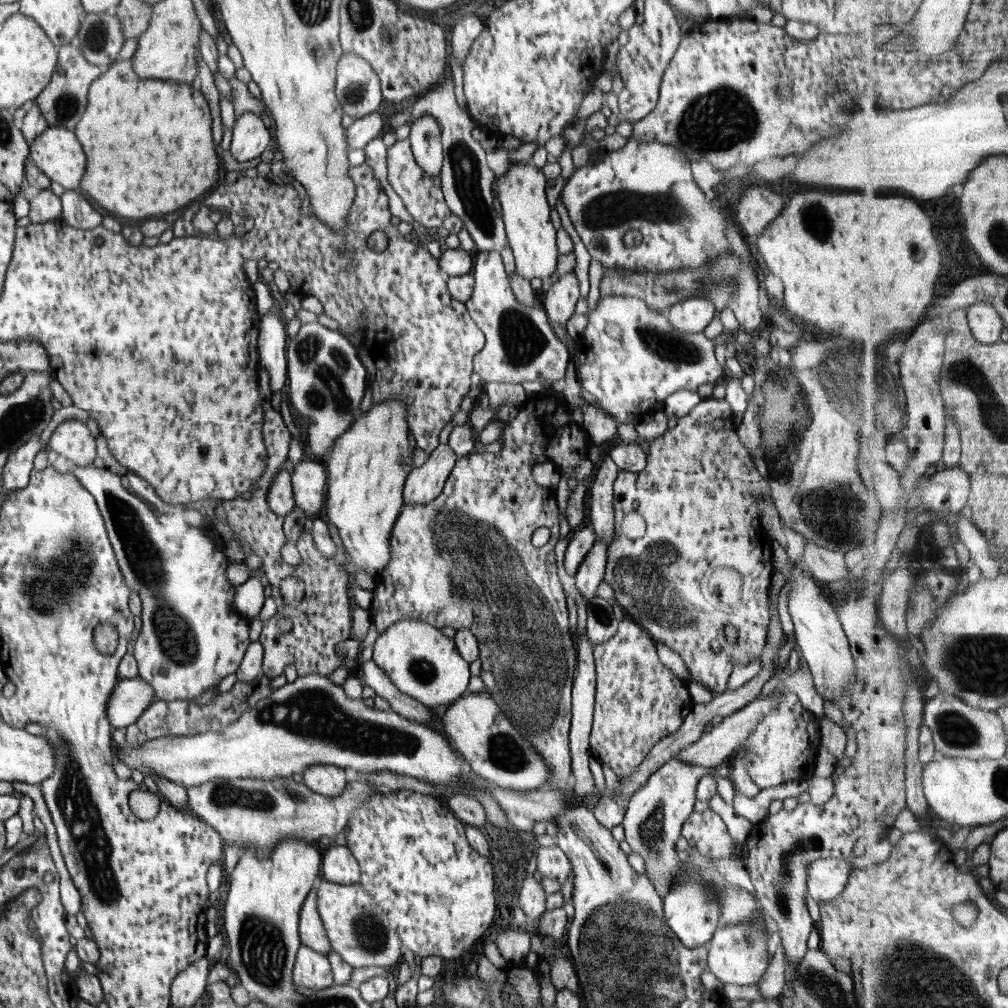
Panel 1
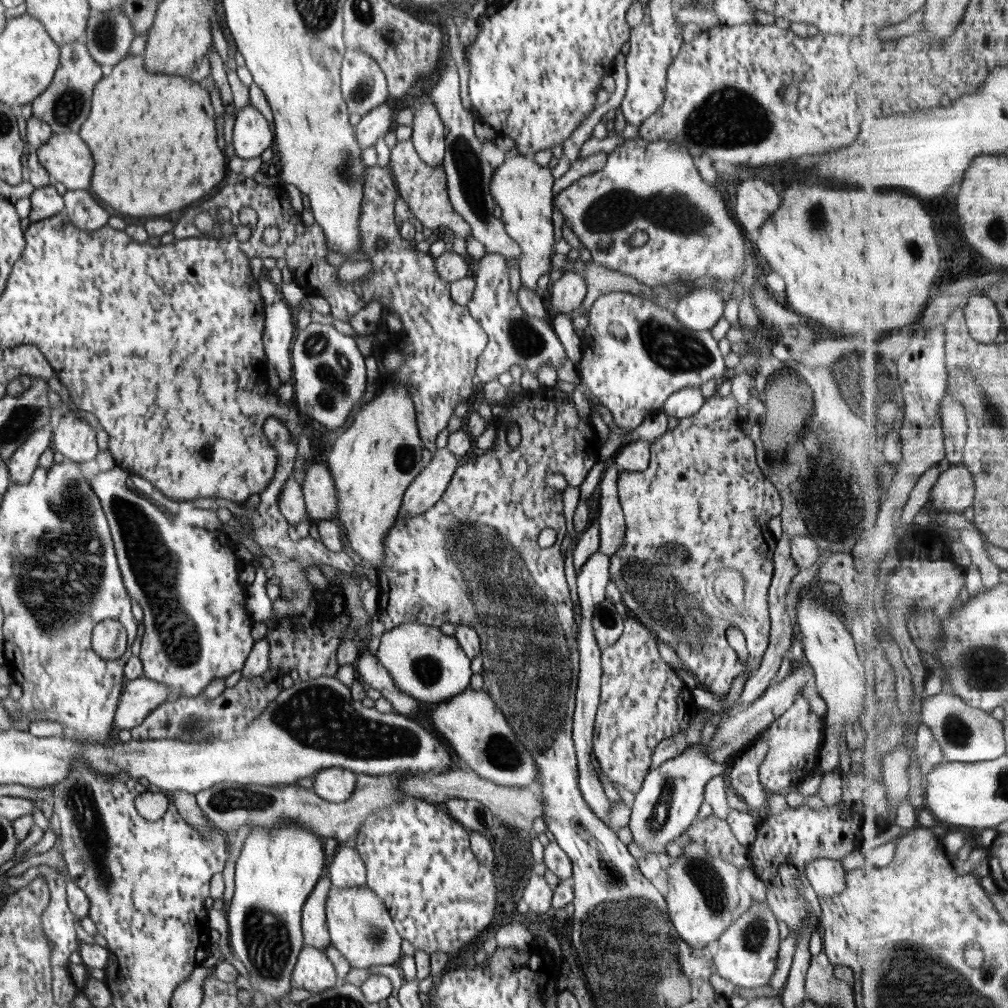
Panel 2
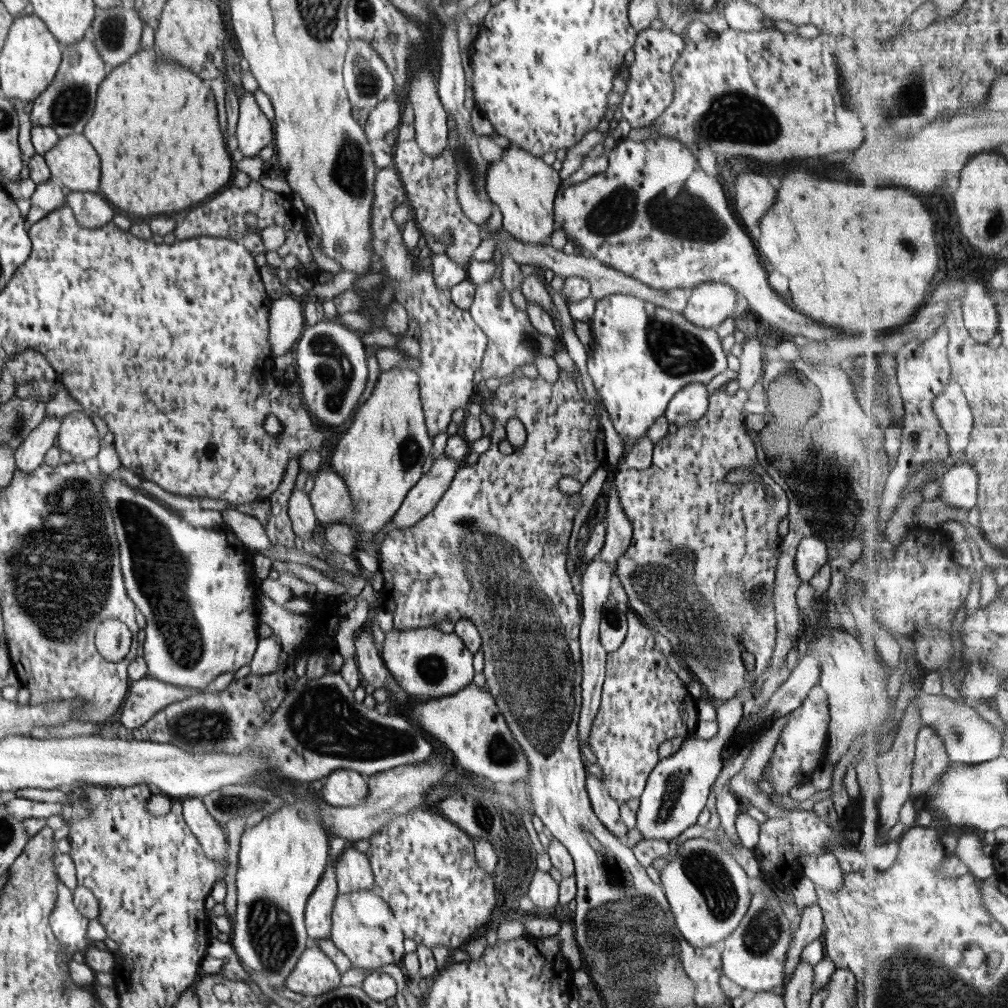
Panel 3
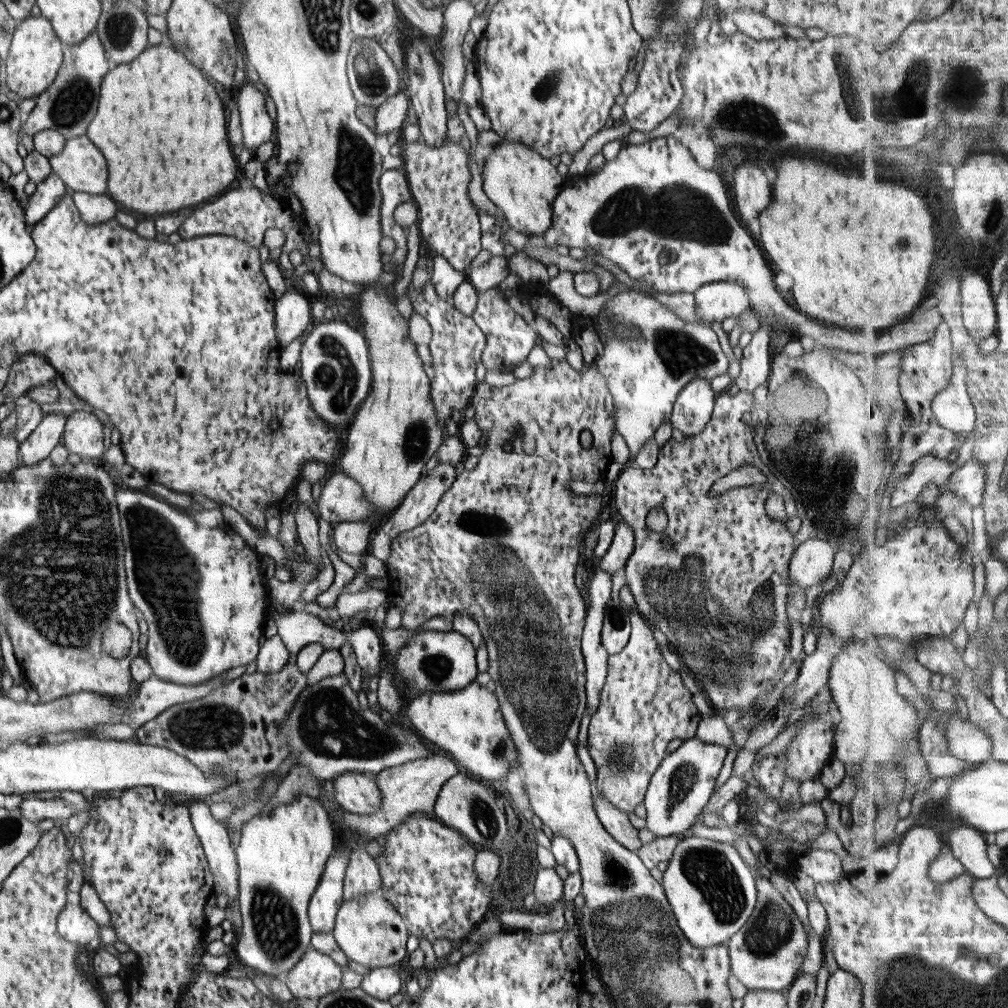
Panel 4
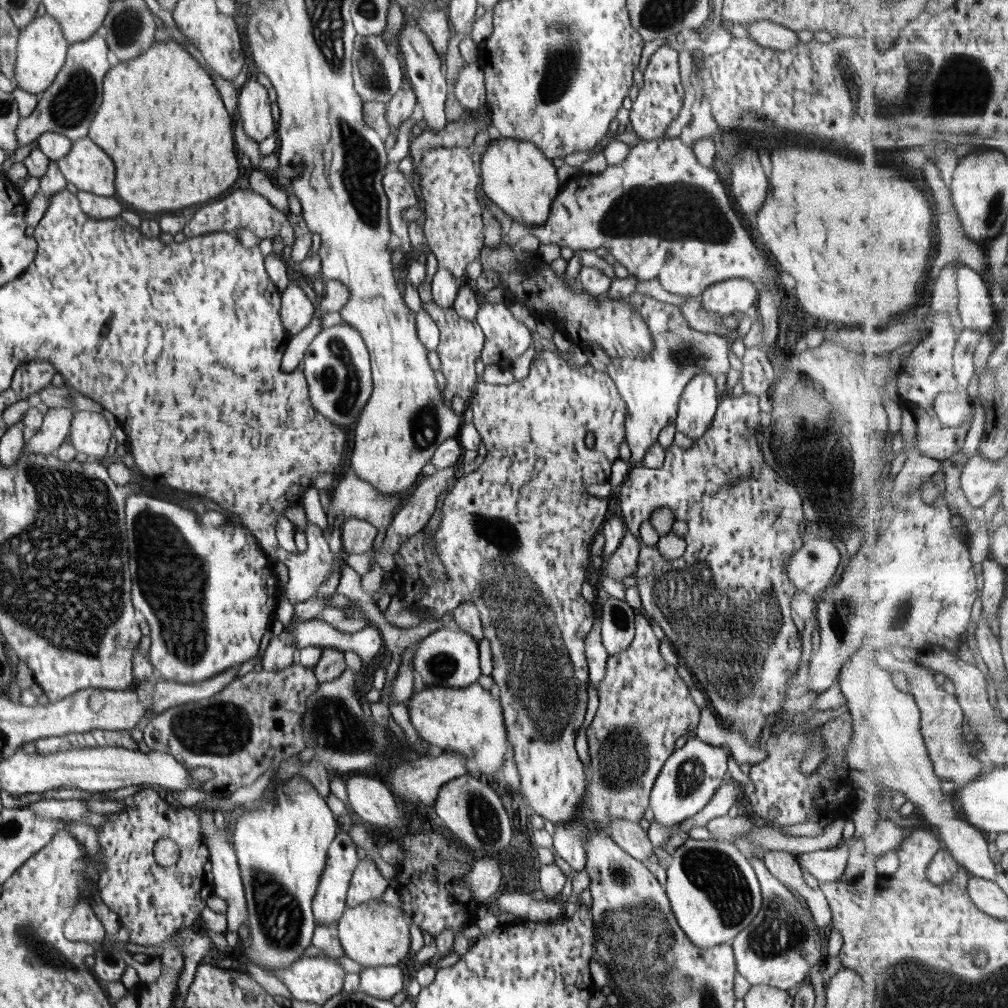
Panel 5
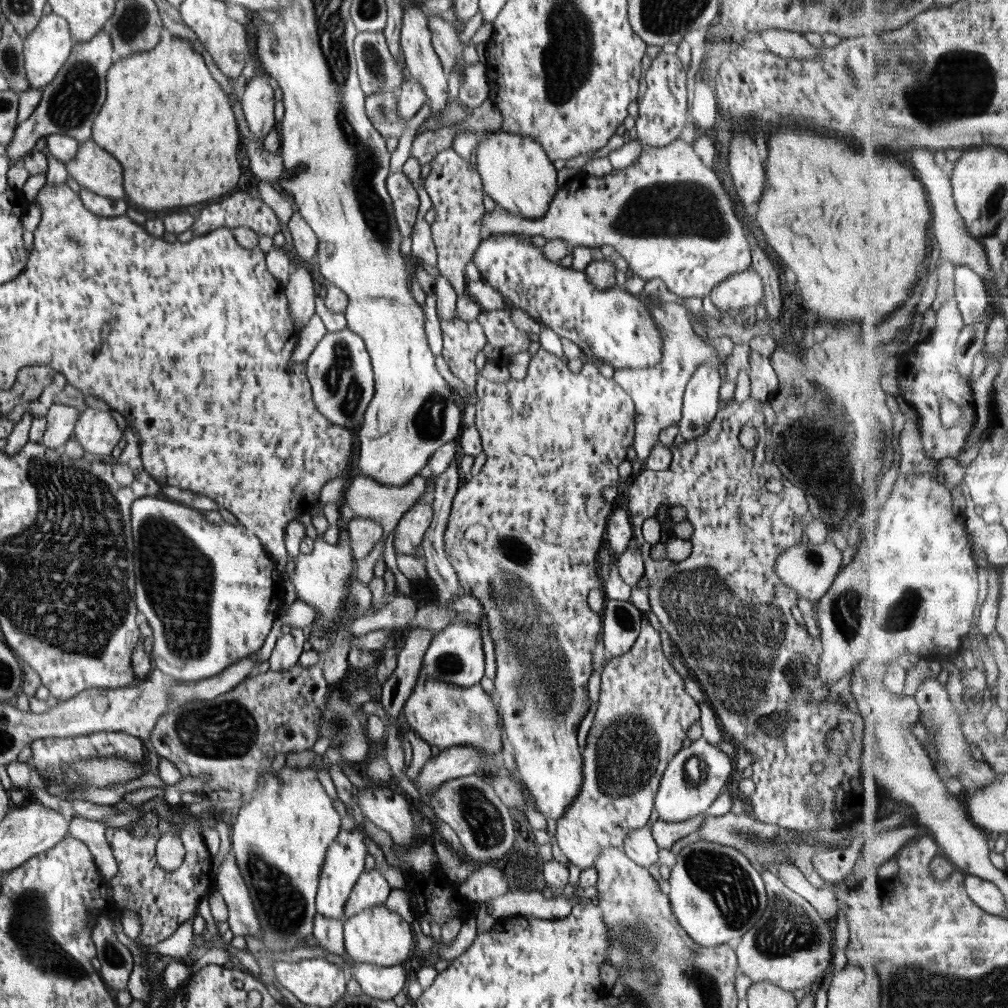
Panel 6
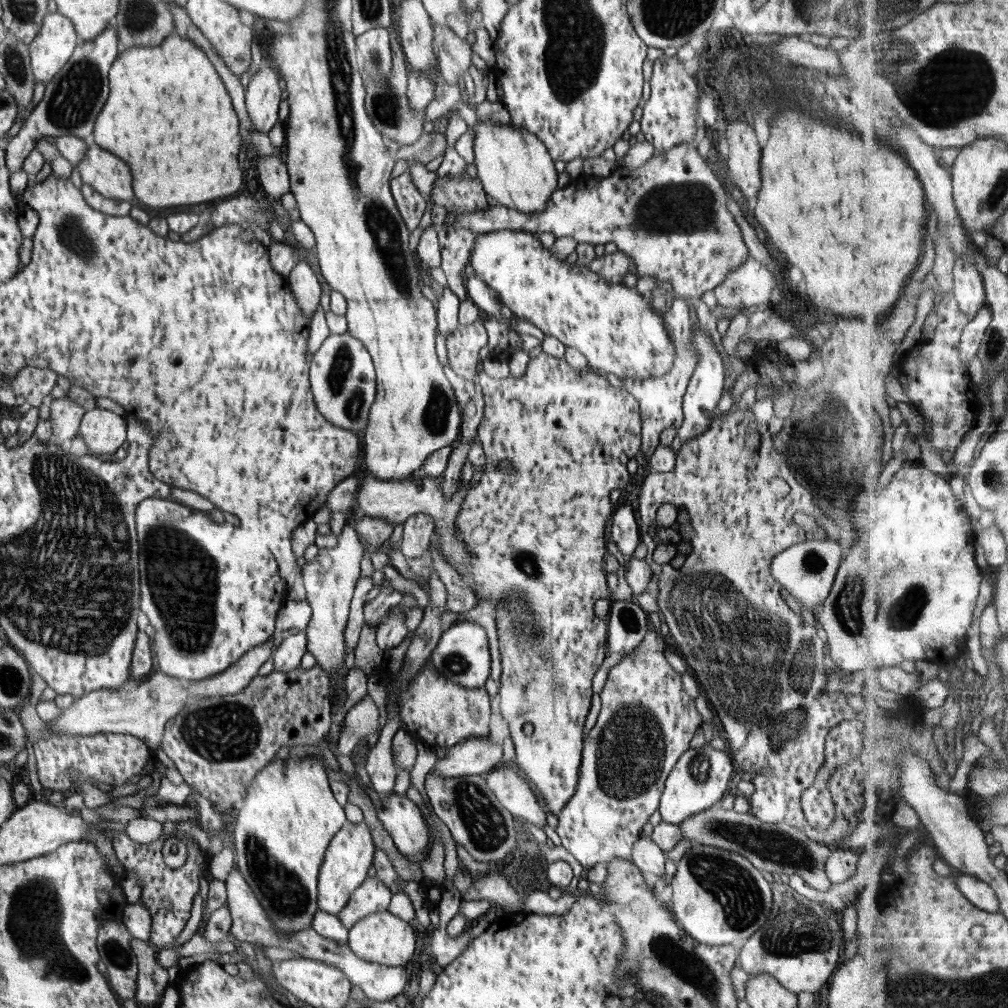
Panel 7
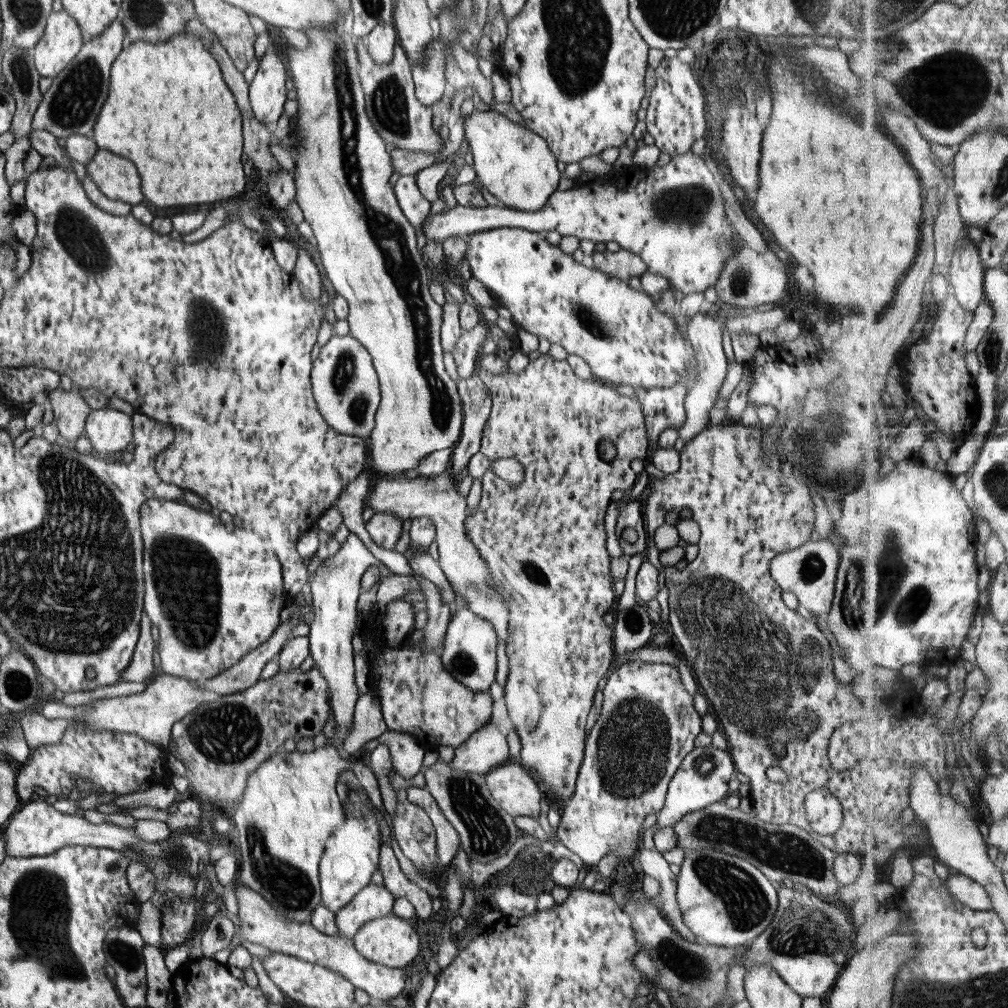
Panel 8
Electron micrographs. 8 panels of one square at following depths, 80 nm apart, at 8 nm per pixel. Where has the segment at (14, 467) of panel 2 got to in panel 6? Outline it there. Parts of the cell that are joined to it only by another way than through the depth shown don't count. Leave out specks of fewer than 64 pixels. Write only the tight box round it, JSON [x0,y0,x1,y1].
[40,403,81,450]

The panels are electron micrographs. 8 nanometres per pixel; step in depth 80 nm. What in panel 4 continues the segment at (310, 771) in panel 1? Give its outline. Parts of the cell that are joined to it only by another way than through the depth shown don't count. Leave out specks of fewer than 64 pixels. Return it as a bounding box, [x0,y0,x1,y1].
[334,772,382,814]

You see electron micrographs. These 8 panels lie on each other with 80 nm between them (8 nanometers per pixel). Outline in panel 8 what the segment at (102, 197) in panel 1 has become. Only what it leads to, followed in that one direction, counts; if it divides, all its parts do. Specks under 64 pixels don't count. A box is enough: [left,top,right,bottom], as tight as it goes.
[93,32,246,208]

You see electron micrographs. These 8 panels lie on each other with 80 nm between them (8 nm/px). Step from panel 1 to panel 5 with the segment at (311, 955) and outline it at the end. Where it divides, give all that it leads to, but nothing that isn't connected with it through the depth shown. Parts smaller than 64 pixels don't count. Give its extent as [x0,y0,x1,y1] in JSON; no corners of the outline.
[272,956,345,1005]

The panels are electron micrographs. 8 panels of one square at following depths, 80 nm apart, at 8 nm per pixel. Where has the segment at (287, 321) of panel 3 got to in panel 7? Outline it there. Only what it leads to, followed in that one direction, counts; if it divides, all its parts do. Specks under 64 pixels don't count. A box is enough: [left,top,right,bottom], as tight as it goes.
[286,257,322,317]

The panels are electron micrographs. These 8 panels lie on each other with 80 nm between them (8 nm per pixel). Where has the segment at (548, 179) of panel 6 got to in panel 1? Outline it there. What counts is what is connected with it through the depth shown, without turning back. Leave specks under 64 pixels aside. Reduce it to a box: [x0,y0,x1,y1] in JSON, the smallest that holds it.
[493,163,558,280]

